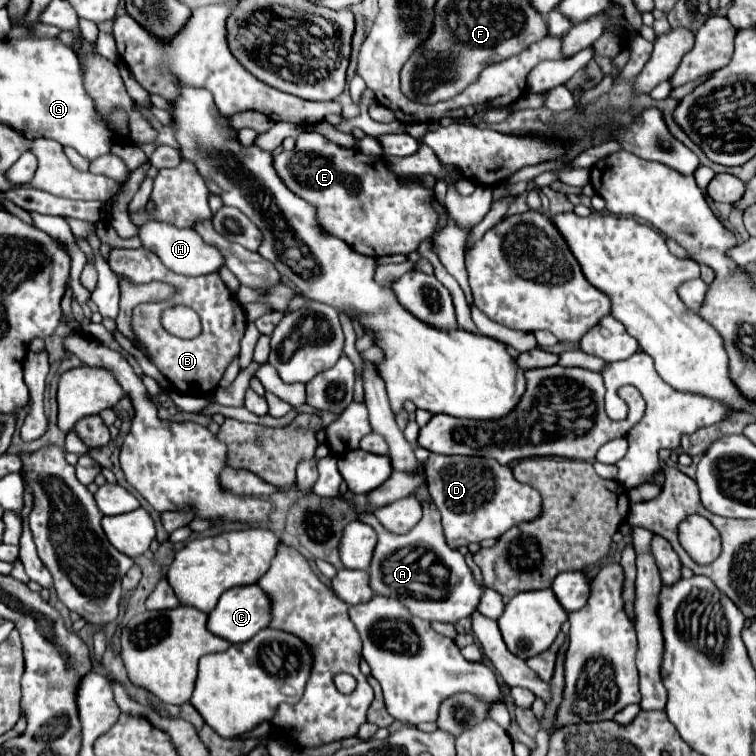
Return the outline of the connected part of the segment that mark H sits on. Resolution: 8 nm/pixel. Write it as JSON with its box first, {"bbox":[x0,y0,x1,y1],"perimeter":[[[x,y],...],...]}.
{"bbox":[138,221,224,275],"perimeter":[[[146,221],[144,225],[138,227],[138,237],[142,241],[142,245],[146,249],[150,249],[152,253],[156,253],[160,257],[160,261],[174,273],[180,275],[204,275],[204,273],[212,273],[218,271],[224,265],[224,259],[220,255],[220,251],[208,243],[204,243],[204,239],[192,231],[192,229],[180,229],[176,225],[170,225],[166,221]]]}

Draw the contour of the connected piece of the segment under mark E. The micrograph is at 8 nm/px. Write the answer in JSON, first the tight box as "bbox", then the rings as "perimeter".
{"bbox":[274,133,436,259],"perimeter":[[[302,133],[292,151],[282,151],[274,157],[274,169],[294,195],[302,197],[316,209],[316,219],[320,225],[334,237],[346,241],[360,255],[374,259],[394,253],[406,255],[410,251],[416,251],[416,245],[424,237],[430,237],[436,227],[436,211],[430,207],[430,201],[434,197],[432,189],[426,189],[414,181],[404,185],[400,177],[388,171],[382,157],[368,157],[356,149],[340,147],[320,133]]]}

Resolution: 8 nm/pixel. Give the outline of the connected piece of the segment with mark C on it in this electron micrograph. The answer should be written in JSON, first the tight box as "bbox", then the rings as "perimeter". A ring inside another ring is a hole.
{"bbox":[208,585,270,643],"perimeter":[[[248,585],[248,587],[234,587],[220,597],[216,609],[208,615],[208,629],[230,643],[242,643],[252,639],[260,629],[264,629],[268,621],[270,621],[268,597],[262,593],[258,585]]]}

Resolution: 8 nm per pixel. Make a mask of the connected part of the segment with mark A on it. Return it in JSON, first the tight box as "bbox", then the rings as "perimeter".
{"bbox":[358,505,482,623],"perimeter":[[[434,505],[424,507],[424,517],[406,535],[388,533],[370,513],[360,513],[358,519],[370,521],[374,531],[378,533],[372,565],[368,569],[370,587],[376,595],[398,599],[414,617],[426,621],[456,623],[472,613],[472,609],[480,601],[482,587],[474,581],[464,555],[446,545],[440,525],[440,513]]]}

